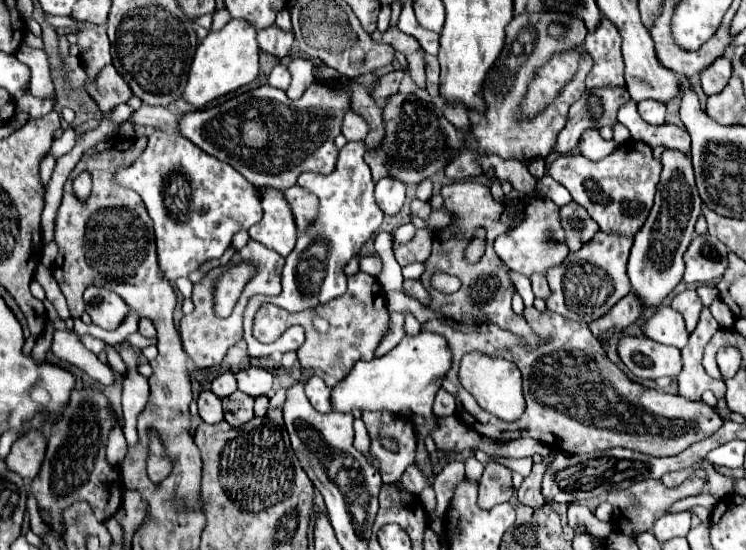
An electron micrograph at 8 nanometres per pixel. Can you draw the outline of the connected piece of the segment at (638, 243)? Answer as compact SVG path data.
M667 149L663 153L663 173L655 195L655 205L641 231L635 235L635 243L631 247L631 257L627 265L627 275L633 293L645 309L657 309L681 281L685 269L683 253L693 239L693 227L699 213L701 197L695 187L691 161L683 153Z

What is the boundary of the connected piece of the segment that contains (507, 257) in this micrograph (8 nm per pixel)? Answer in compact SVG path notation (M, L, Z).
M527 195L525 203L527 219L523 219L523 223L513 231L499 235L495 239L495 251L511 271L517 271L525 277L531 277L533 273L547 275L547 271L551 267L559 267L569 253L565 245L565 233L559 225L559 207L551 199L541 195Z

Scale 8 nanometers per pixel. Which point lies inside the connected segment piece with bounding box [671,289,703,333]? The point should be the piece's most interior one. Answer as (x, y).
(687, 303)

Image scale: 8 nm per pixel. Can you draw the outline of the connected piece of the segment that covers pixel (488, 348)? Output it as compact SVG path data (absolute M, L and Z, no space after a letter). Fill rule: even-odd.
M535 307L525 309L525 317L529 317L533 333L541 339L541 345L531 351L527 351L513 333L495 325L481 325L481 329L465 327L463 331L451 321L439 317L423 323L423 331L439 333L447 339L447 345L453 353L453 365L443 377L443 389L457 399L457 417L473 431L491 439L533 437L541 443L547 443L551 451L561 449L573 455L625 447L651 457L669 457L679 455L691 443L715 433L715 429L723 425L723 419L701 401L689 401L679 395L647 389L631 381L617 365L607 359L603 345L593 337L587 323L567 321L551 311L539 313ZM471 351L481 351L489 357L501 357L513 361L519 367L523 373L523 385L529 389L529 405L519 421L499 421L481 409L475 397L461 387L457 379L459 361Z

